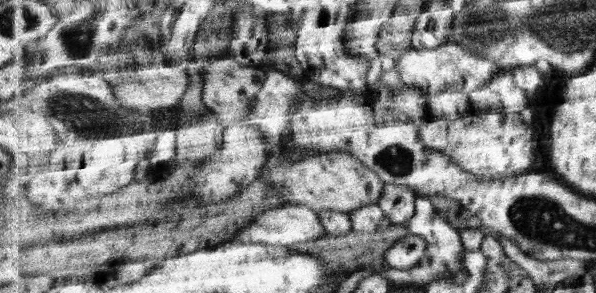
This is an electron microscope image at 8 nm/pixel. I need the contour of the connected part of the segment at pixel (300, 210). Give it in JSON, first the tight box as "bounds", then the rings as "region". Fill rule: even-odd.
{"bounds":[230,204,326,248],"region":[[[286,204],[286,206],[277,207],[257,216],[250,225],[240,229],[230,241],[237,238],[243,243],[281,245],[282,248],[287,248],[289,245],[314,242],[326,234],[326,230],[322,226],[321,216],[317,211],[304,205]]]}

